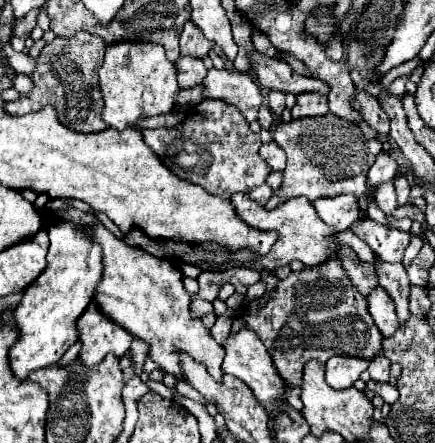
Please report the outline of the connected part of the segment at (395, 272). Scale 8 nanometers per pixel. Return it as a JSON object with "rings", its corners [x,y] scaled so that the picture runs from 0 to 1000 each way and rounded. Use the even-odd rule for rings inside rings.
{"rings":[[[878,591],[869,605],[869,637],[874,646],[897,664],[897,673],[906,677],[910,691],[910,709],[920,722],[920,736],[929,727],[929,718],[943,713],[943,695],[938,695],[938,659],[943,659],[943,632],[938,619],[929,609],[924,596],[887,596]]]}

